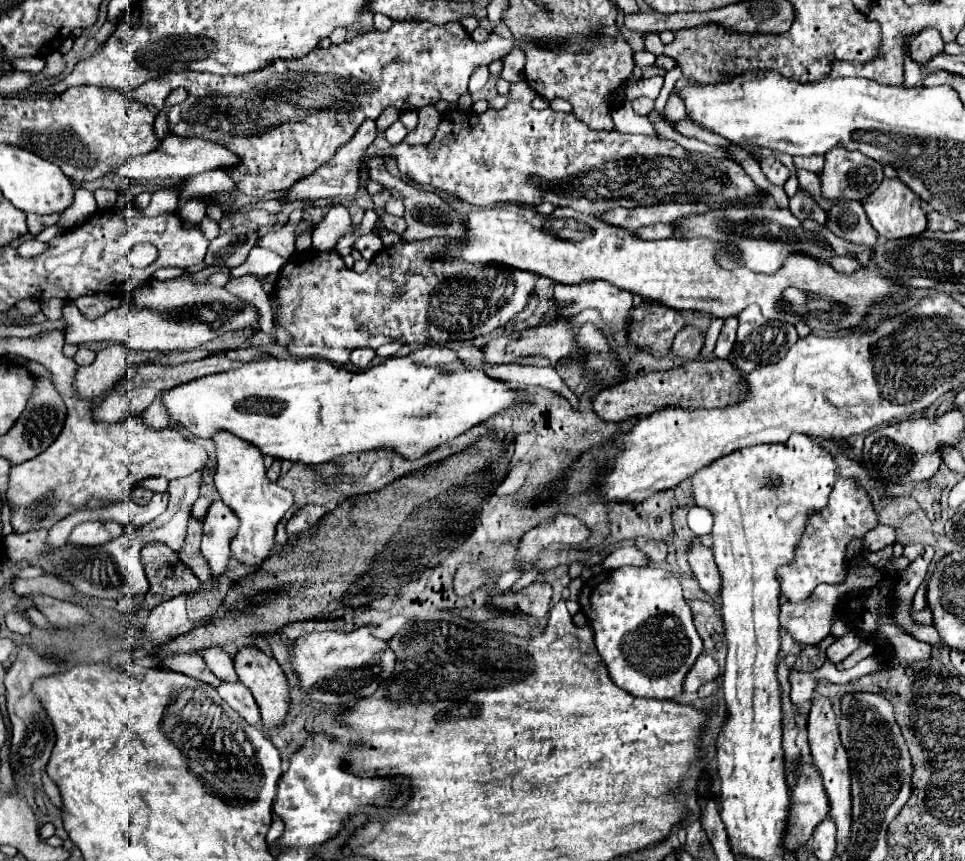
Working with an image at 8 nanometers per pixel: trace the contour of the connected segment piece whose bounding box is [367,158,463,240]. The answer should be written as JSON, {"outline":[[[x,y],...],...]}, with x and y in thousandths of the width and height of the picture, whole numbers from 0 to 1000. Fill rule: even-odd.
{"outline":[[[387,184],[380,188],[380,200],[384,204],[384,209],[395,211],[409,230],[413,230],[420,237],[420,258],[422,258],[422,267],[418,272],[418,279],[438,279],[438,276],[449,276],[449,274],[461,274],[461,276],[474,276],[478,274],[478,256],[480,251],[474,249],[469,232],[463,232],[451,223],[442,223],[436,218],[430,218],[409,204],[405,204],[399,193],[397,193],[397,184]]]}

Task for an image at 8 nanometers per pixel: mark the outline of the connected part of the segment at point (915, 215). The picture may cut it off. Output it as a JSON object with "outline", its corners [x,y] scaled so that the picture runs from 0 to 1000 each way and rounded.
{"outline":[[[917,207],[913,211],[913,216],[894,232],[894,242],[898,246],[901,258],[905,260],[909,272],[915,276],[927,279],[927,276],[950,274],[961,265],[961,256],[959,256],[956,242],[954,242],[954,232],[950,232],[950,228],[946,228],[946,223],[942,223],[942,218],[938,218],[938,214],[934,214],[934,209]]]}

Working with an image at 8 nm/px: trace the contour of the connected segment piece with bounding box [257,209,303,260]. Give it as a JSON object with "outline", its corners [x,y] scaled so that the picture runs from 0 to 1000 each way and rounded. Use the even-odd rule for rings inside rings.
{"outline":[[[304,244],[297,260],[291,262],[291,265],[285,265],[285,267],[281,267],[281,269],[277,269],[277,272],[268,279],[266,286],[287,293],[287,295],[298,302],[308,293],[308,290],[306,290],[306,265],[308,265],[308,260],[312,257],[313,251],[313,244]]]}

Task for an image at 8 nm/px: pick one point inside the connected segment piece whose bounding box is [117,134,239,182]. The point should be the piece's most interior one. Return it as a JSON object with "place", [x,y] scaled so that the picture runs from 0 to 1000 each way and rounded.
{"place":[181,184]}

